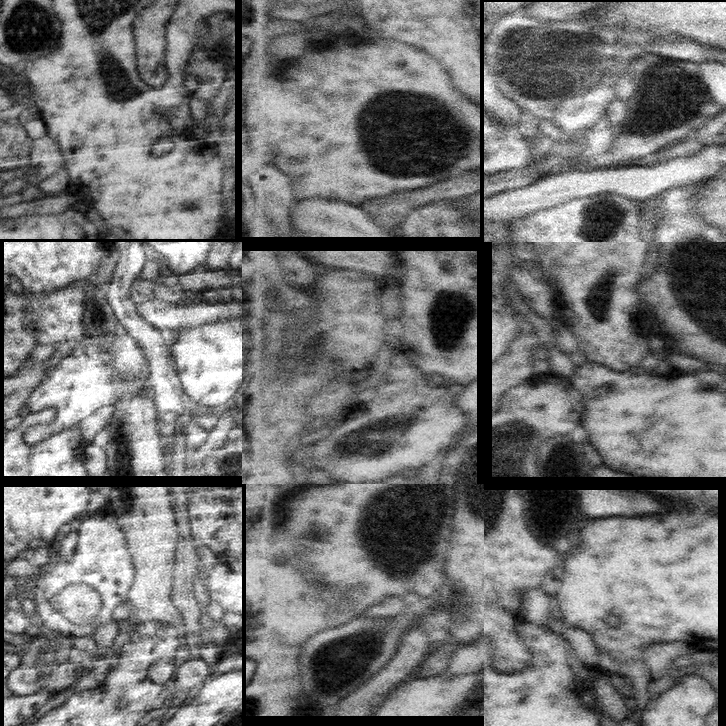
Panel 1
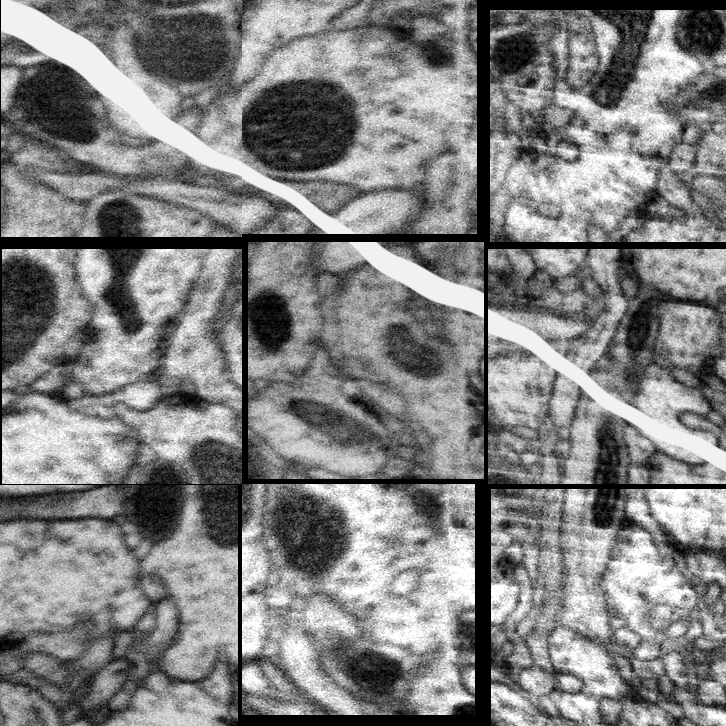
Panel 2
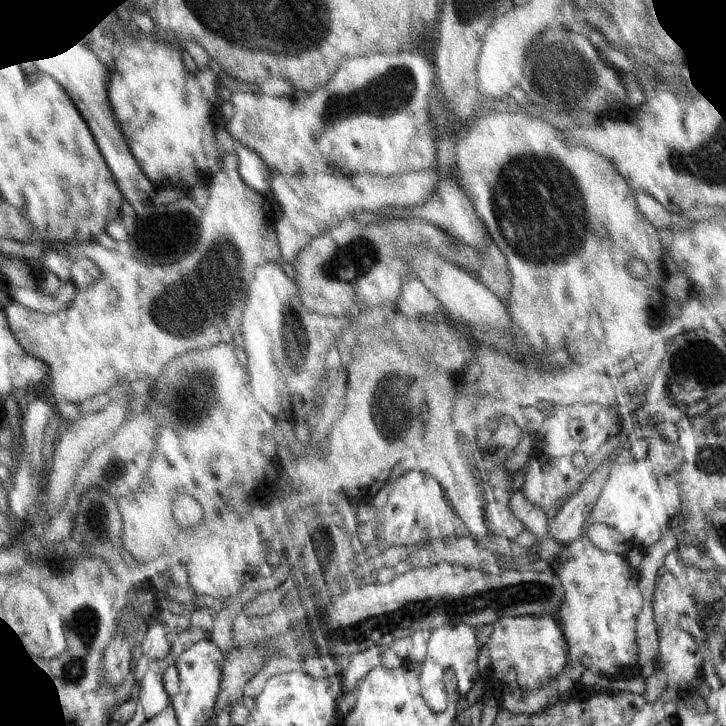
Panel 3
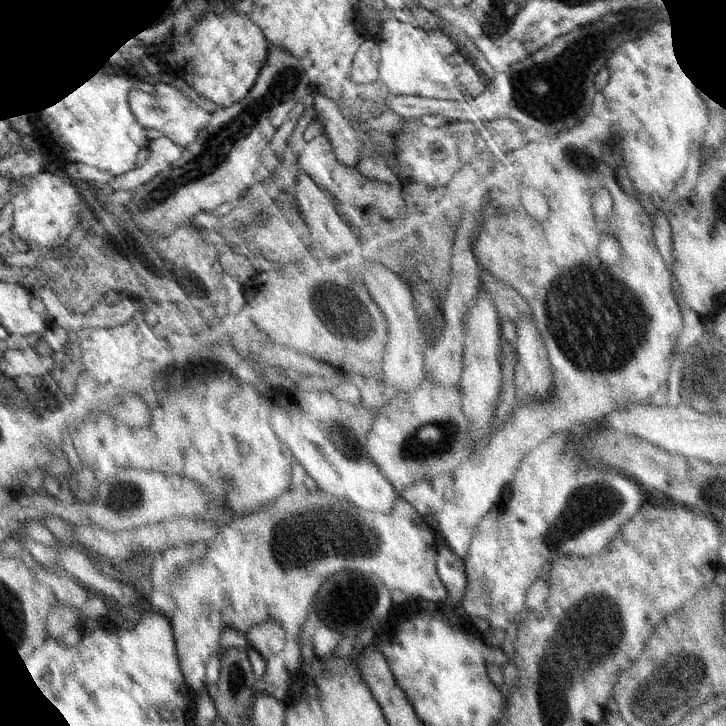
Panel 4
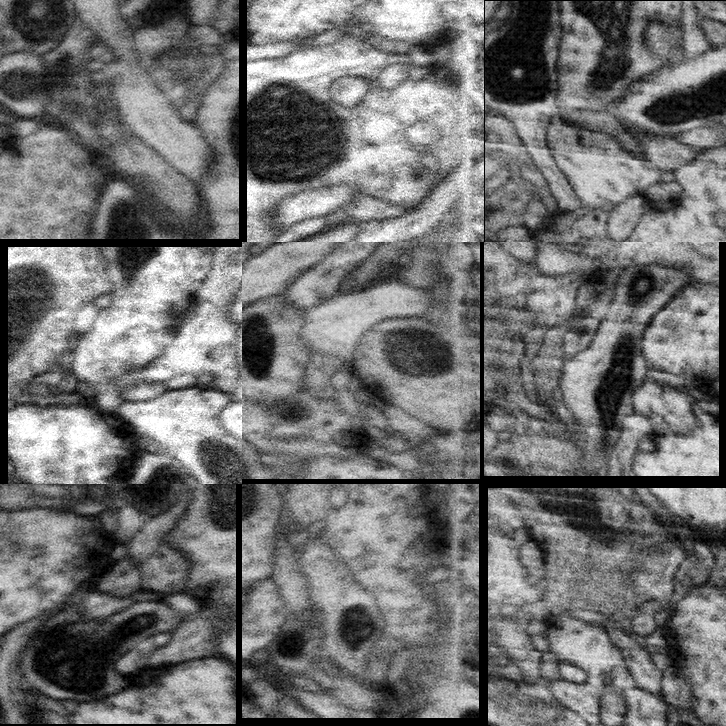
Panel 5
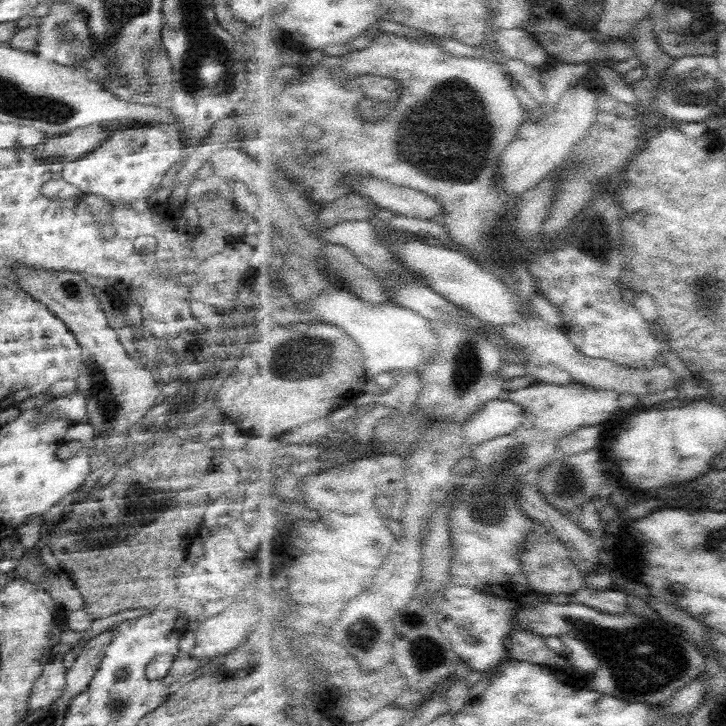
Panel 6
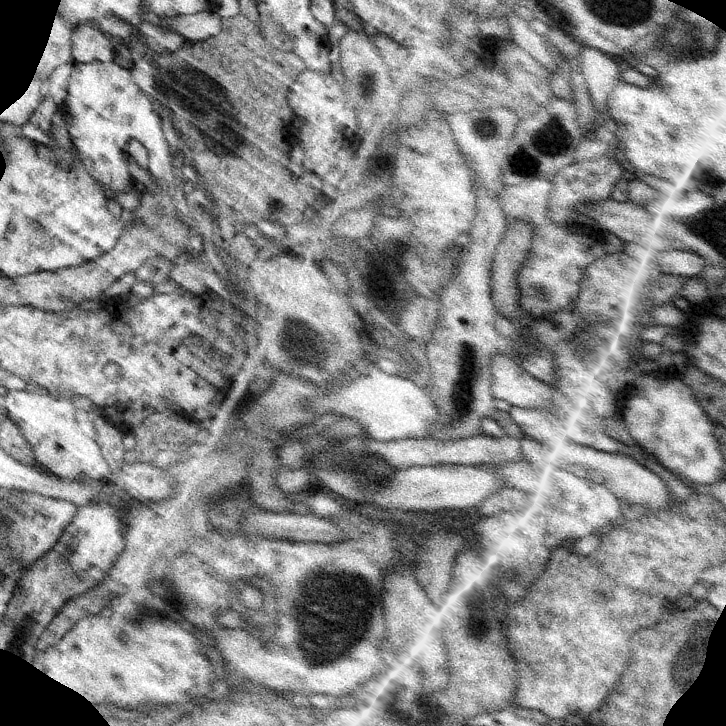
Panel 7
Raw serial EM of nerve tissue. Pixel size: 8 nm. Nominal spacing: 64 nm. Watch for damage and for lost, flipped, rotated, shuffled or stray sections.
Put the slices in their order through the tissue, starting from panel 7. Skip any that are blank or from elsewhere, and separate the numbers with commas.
7, 6, 5, 4, 3, 2, 1

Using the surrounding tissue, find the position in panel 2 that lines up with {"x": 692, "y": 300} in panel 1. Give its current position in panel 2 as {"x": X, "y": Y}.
{"x": 35, "y": 323}

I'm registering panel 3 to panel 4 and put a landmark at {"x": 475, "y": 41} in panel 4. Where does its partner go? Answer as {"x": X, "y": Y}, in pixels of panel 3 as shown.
{"x": 689, "y": 465}

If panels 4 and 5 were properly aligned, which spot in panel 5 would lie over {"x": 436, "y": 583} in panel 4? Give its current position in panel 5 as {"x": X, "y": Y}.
{"x": 142, "y": 407}

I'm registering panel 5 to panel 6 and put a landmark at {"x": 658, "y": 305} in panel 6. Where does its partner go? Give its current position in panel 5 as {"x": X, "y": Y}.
{"x": 75, "y": 309}

